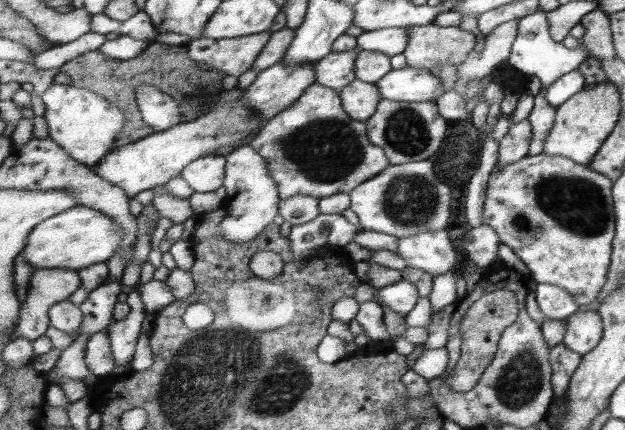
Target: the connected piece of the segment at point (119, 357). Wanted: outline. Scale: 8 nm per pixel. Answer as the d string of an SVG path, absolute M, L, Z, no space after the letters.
M138 287L128 294L127 302L131 306L130 315L125 320L116 321L112 327L107 328L118 367L128 364L134 358L136 342L138 342L138 336L142 334L144 320L148 314Z

